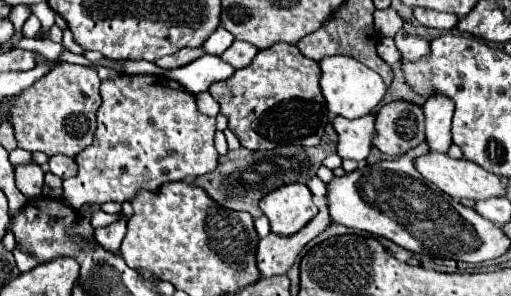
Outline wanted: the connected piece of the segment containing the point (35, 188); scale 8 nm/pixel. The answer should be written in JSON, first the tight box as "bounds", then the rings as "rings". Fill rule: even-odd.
{"bounds":[16,163,42,199],"rings":[[[26,163],[26,165],[16,165],[16,187],[22,191],[26,199],[38,199],[42,195],[42,167],[36,163]]]}

